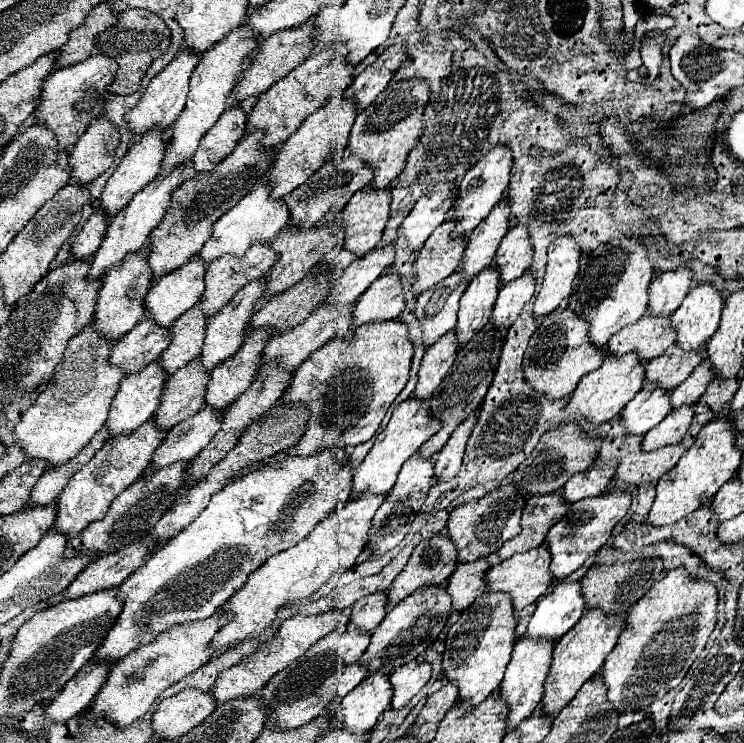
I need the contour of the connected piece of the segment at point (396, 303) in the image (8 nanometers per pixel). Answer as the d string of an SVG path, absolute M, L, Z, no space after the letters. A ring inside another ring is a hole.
M397 272L381 274L369 290L363 292L363 296L355 304L353 312L353 326L355 330L359 324L365 324L369 320L389 320L399 316L405 310L405 298L403 298L403 278Z

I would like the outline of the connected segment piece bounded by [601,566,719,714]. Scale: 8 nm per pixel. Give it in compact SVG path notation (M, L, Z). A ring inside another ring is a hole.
M679 566L675 570L669 570L659 582L655 582L649 588L649 592L639 602L635 602L631 606L627 626L621 632L615 648L609 652L605 666L601 670L601 676L609 688L607 698L611 702L615 702L615 710L619 714L645 710L655 700L663 698L671 688L675 688L683 682L691 664L703 652L711 632L715 630L717 602L719 602L719 592L717 592L713 582L707 582L703 578L695 578L685 570L685 566Z

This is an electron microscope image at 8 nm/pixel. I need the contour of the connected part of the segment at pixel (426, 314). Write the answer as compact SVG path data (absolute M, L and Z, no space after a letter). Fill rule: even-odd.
M453 272L417 298L415 316L421 322L425 346L431 346L447 330L455 328L459 298L463 296L467 284L469 280L461 272Z

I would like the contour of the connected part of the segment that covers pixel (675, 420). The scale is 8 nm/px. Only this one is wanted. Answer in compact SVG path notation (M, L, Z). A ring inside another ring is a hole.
M683 404L675 410L671 410L653 430L649 430L643 438L643 450L653 452L665 444L677 444L681 436L685 434L687 426L691 424L691 418L695 414L697 404Z

